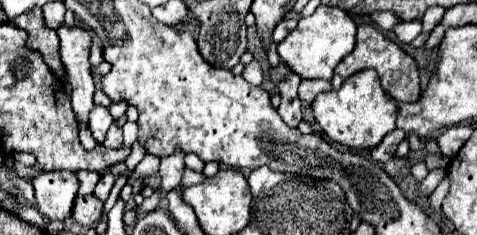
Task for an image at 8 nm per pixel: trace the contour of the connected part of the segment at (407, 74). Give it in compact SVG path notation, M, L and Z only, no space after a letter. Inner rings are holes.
M362 23L358 25L358 35L356 35L356 47L354 51L338 63L336 71L334 71L334 79L332 79L332 87L340 87L344 83L346 77L362 71L362 69L376 69L382 89L386 93L390 93L396 101L416 101L416 95L420 93L420 79L418 79L418 63L414 61L414 57L410 57L406 51L400 49L398 43L394 43L392 39L384 37L376 27Z

